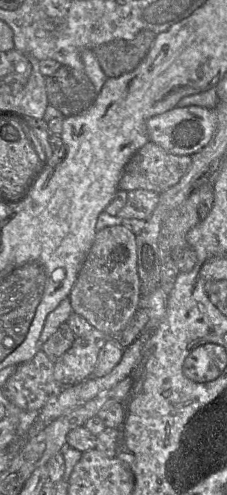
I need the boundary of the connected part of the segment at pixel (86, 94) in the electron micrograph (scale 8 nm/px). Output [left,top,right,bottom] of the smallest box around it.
[45,65,98,117]

